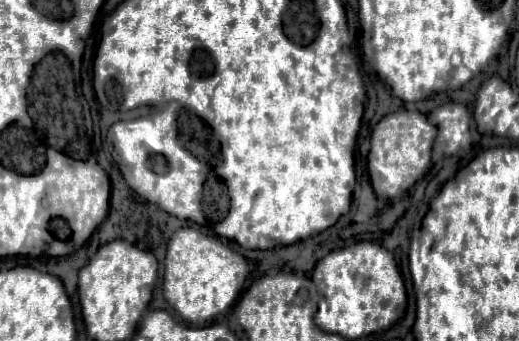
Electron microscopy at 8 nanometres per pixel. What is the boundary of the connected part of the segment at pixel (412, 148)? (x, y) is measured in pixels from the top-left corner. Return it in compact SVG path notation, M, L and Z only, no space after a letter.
M395 111L383 117L371 133L371 151L369 151L369 177L375 193L379 197L393 199L405 193L419 177L426 175L431 167L431 150L437 129L419 111Z

